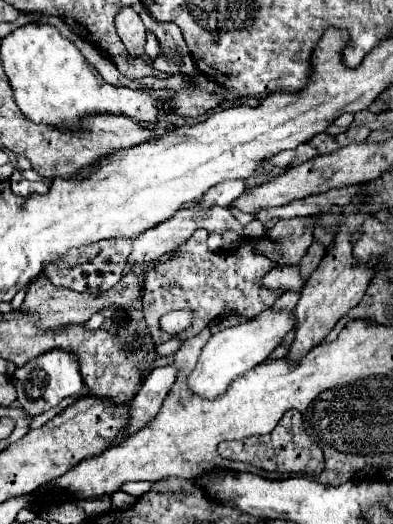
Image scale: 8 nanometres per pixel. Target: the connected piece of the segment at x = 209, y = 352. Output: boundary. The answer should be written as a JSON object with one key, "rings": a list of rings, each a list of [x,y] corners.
{"rings":[[[265,309],[263,313],[255,315],[255,319],[243,321],[239,325],[227,327],[215,335],[211,335],[211,339],[207,341],[207,345],[201,351],[195,371],[187,379],[189,387],[199,397],[207,397],[207,399],[215,399],[215,397],[223,395],[233,379],[237,379],[245,371],[253,369],[261,361],[265,361],[277,349],[277,345],[281,345],[283,337],[295,329],[295,321],[297,321],[295,311]]]}

